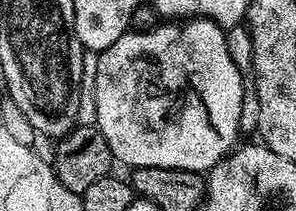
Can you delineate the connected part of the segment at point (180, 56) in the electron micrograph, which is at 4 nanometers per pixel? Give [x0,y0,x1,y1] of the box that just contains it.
[91,17,246,175]

